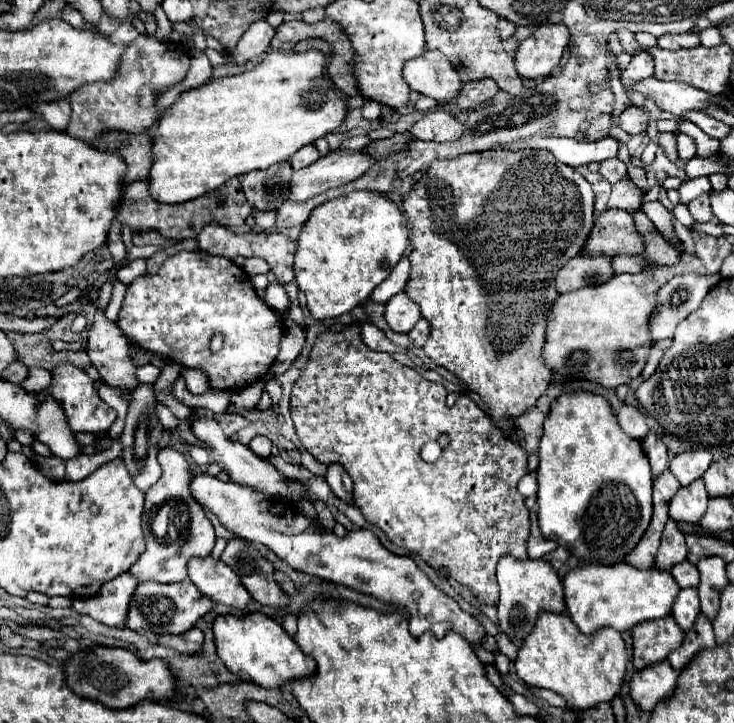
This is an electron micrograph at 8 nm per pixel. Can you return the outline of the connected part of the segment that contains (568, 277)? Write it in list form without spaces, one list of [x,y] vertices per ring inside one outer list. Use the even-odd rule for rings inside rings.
[[[576,256],[556,276],[558,292],[572,292],[584,286],[598,286],[614,276],[612,256]]]

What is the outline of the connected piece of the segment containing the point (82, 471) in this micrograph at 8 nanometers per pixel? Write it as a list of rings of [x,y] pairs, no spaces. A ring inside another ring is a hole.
[[[114,440],[112,446],[104,452],[98,452],[98,454],[92,454],[92,456],[78,454],[78,456],[66,460],[66,478],[68,480],[84,480],[94,470],[98,470],[102,464],[118,458],[120,454],[122,454],[122,444],[118,440]]]

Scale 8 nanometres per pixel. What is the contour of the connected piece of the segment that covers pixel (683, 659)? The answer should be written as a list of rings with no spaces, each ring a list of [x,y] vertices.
[[[700,612],[694,626],[686,632],[682,646],[676,648],[674,652],[670,652],[668,662],[672,664],[674,670],[682,670],[686,666],[686,662],[690,662],[702,648],[712,648],[712,646],[716,646],[712,622]]]

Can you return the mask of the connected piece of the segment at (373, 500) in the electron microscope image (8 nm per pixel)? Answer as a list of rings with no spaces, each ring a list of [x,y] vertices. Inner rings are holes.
[[[352,324],[348,330],[344,332],[322,332],[318,336],[318,344],[314,344],[312,352],[310,352],[310,360],[308,360],[308,366],[306,370],[302,372],[300,380],[296,382],[294,390],[292,390],[292,402],[290,402],[290,412],[292,412],[292,420],[294,420],[294,426],[296,426],[296,434],[302,442],[302,446],[322,464],[342,464],[346,468],[346,472],[352,476],[354,480],[354,504],[362,510],[364,518],[378,526],[380,530],[386,532],[386,536],[400,548],[406,548],[410,552],[416,552],[428,566],[432,566],[434,570],[446,570],[446,574],[450,578],[454,578],[456,582],[464,584],[466,588],[470,588],[482,602],[486,604],[496,604],[498,600],[498,584],[496,584],[496,564],[498,564],[498,558],[502,554],[512,554],[512,556],[518,556],[520,560],[526,558],[526,540],[530,536],[530,518],[528,518],[528,508],[524,506],[524,496],[518,492],[518,482],[524,474],[528,474],[528,462],[526,462],[526,450],[516,444],[514,440],[510,440],[506,436],[504,430],[500,430],[496,424],[492,424],[492,418],[470,398],[470,396],[460,396],[456,400],[456,404],[452,408],[446,406],[446,388],[442,384],[436,384],[436,382],[430,382],[430,380],[424,380],[416,370],[404,366],[404,364],[398,364],[390,354],[386,352],[374,352],[370,350],[364,342],[362,342],[362,336],[360,336],[360,324]],[[440,434],[446,434],[448,436],[448,446],[444,448],[442,456],[438,462],[434,464],[426,464],[422,462],[420,458],[420,448],[426,440],[432,440],[432,438],[438,438]]]

